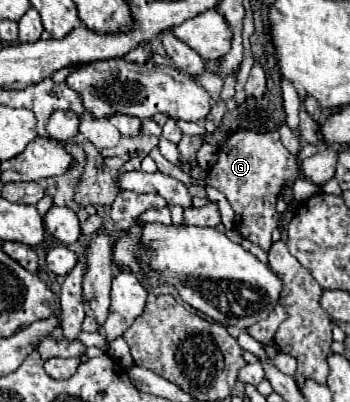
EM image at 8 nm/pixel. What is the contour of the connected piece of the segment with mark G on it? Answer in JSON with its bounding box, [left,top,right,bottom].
[149,130,299,250]

